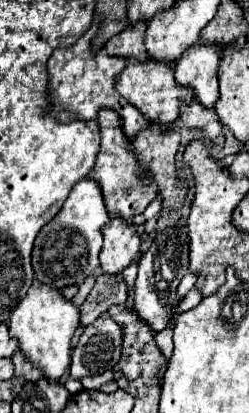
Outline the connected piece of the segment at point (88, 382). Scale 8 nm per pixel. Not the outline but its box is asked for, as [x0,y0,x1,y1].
[80,370,114,390]

